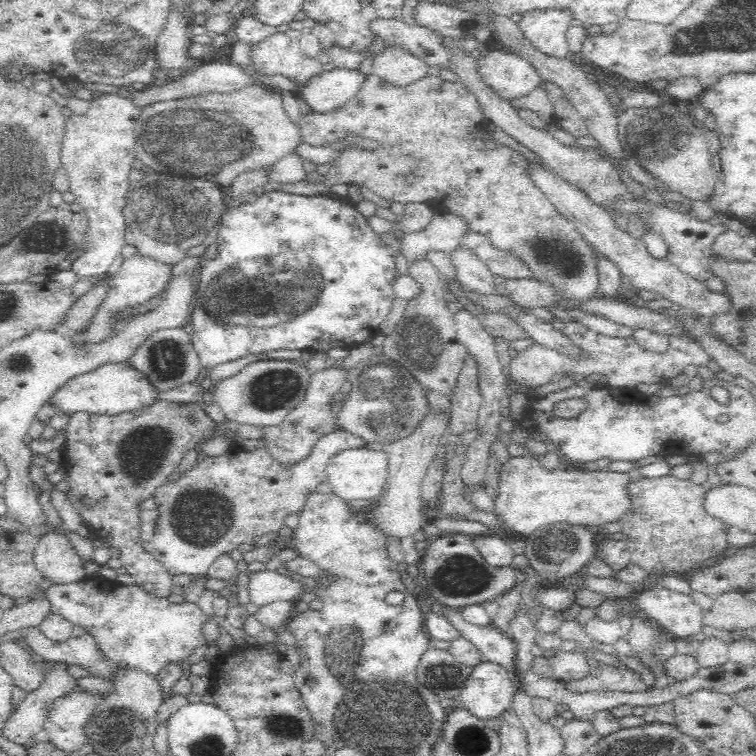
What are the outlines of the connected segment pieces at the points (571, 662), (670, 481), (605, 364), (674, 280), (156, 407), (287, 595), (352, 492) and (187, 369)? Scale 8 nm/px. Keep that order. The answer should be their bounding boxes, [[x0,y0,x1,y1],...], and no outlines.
[[546,650,589,683],[619,475,730,579],[509,320,710,389],[531,164,733,318],[64,399,218,598],[248,569,307,607],[326,445,390,502],[129,327,202,391]]

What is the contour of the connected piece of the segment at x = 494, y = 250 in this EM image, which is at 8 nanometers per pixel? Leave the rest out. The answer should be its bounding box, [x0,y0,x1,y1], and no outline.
[461,231,535,279]

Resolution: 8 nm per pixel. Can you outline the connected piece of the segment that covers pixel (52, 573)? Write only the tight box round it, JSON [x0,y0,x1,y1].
[33,532,86,585]

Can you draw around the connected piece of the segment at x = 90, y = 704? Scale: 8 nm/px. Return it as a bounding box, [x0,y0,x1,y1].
[43,689,98,750]

